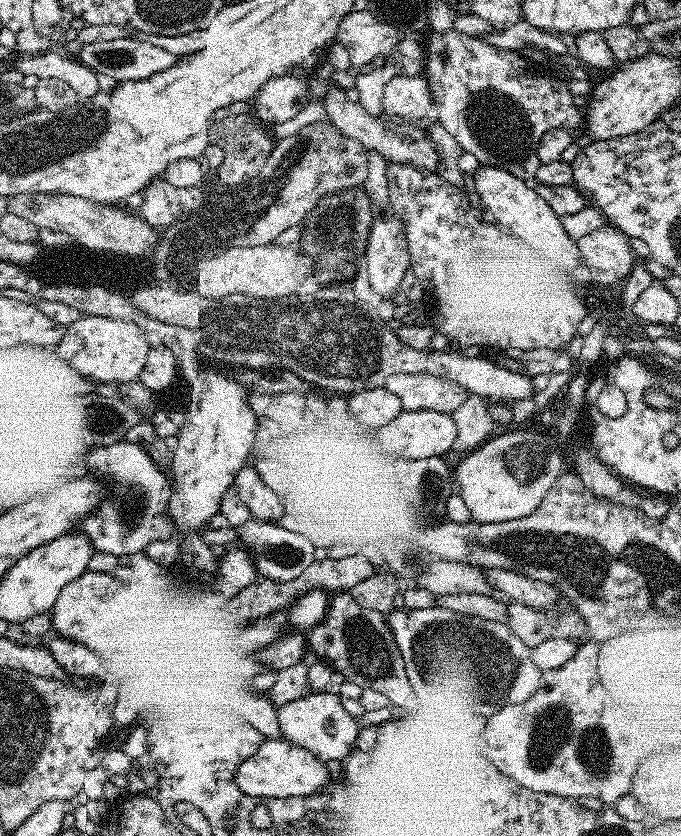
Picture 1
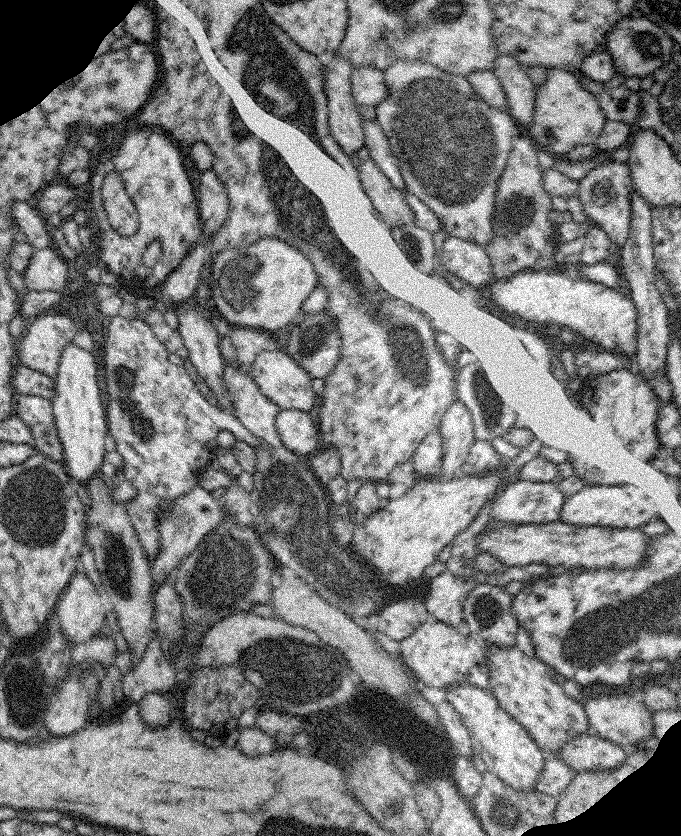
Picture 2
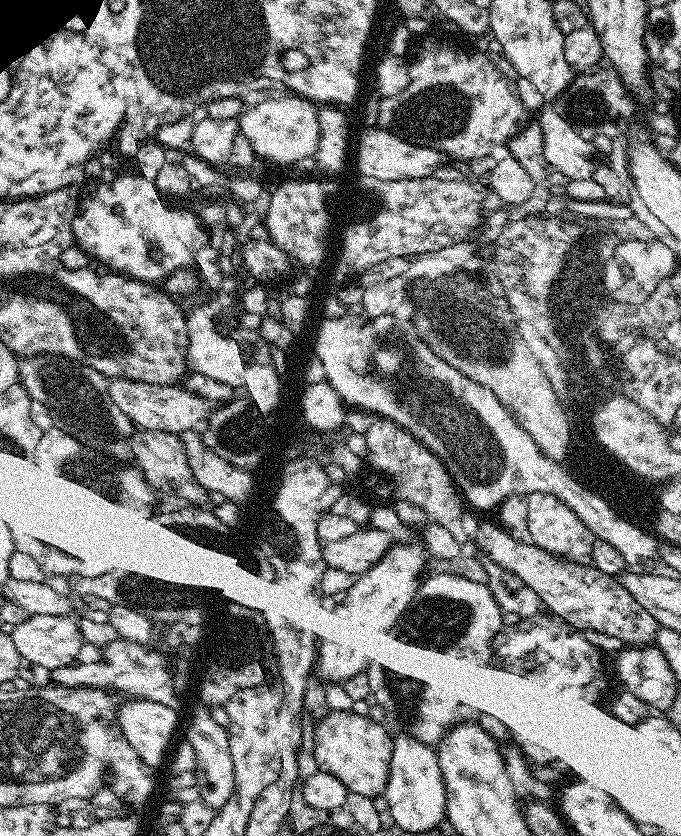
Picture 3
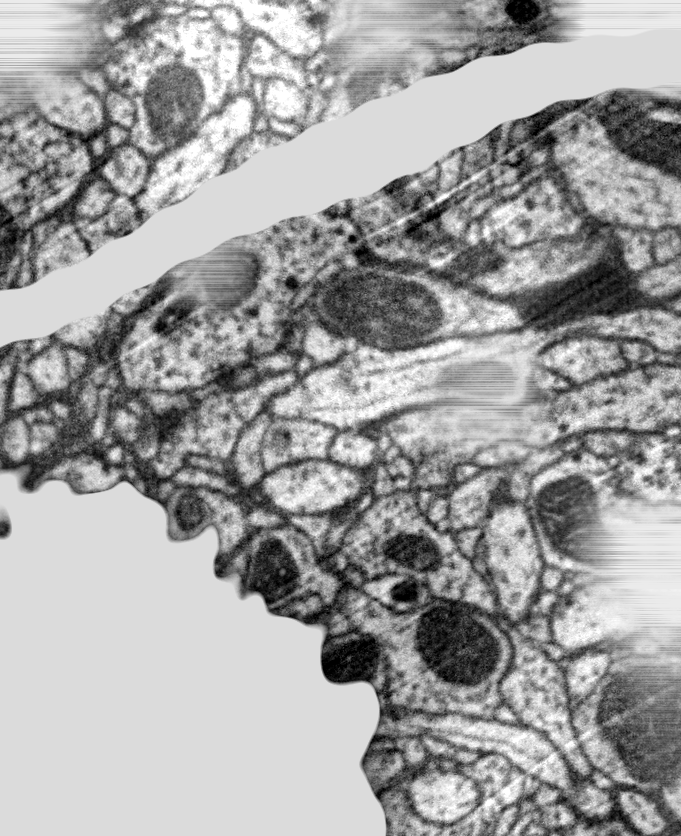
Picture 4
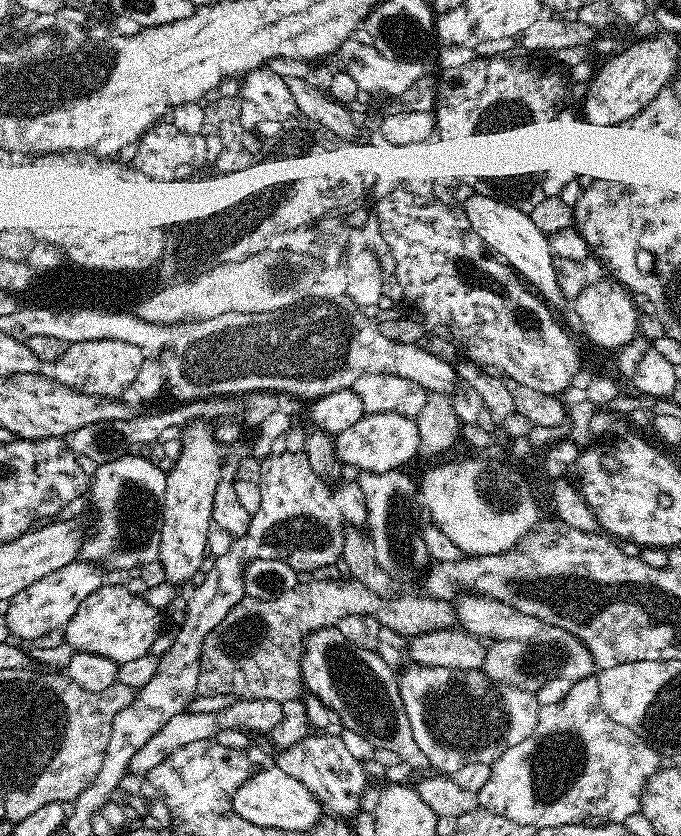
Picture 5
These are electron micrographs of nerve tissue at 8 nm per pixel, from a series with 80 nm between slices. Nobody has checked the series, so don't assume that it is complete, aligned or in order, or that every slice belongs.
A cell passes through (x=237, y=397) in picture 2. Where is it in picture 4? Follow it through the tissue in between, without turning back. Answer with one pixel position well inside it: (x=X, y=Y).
(x=287, y=441)

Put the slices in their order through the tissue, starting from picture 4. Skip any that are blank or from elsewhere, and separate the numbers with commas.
4, 3, 5, 1, 2

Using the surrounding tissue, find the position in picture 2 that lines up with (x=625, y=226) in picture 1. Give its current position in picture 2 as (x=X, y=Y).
(x=9, y=352)

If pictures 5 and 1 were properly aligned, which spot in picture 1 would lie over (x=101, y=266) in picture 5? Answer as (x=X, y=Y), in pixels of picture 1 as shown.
(x=109, y=251)

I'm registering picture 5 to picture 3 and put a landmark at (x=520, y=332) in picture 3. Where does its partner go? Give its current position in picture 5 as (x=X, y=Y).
(x=267, y=245)

